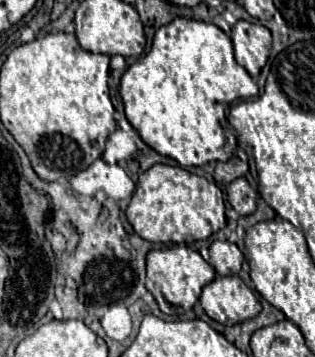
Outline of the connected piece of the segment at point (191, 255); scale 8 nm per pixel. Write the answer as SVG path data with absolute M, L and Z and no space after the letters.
M188 245L169 246L161 250L151 250L146 256L146 288L157 300L161 312L183 314L193 308L205 284L215 278L215 270L209 262L201 258L197 250Z

